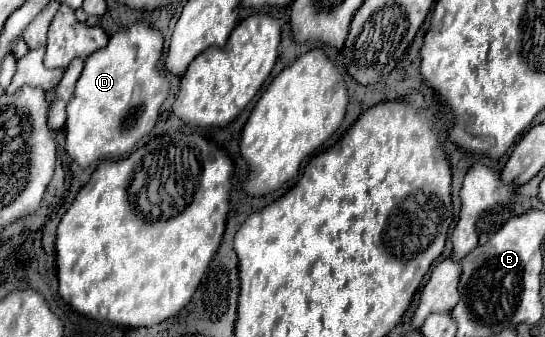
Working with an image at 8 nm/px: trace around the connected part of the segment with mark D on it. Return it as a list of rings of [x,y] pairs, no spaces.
[[[135,22],[127,30],[117,30],[109,38],[109,44],[105,48],[93,52],[85,60],[85,68],[81,72],[81,78],[77,80],[73,100],[67,106],[67,122],[65,122],[65,132],[67,132],[65,148],[79,166],[87,168],[93,162],[125,158],[125,154],[131,154],[135,144],[151,132],[151,128],[159,118],[159,108],[169,94],[169,78],[165,76],[163,70],[159,70],[161,54],[163,54],[163,34],[145,22]]]

